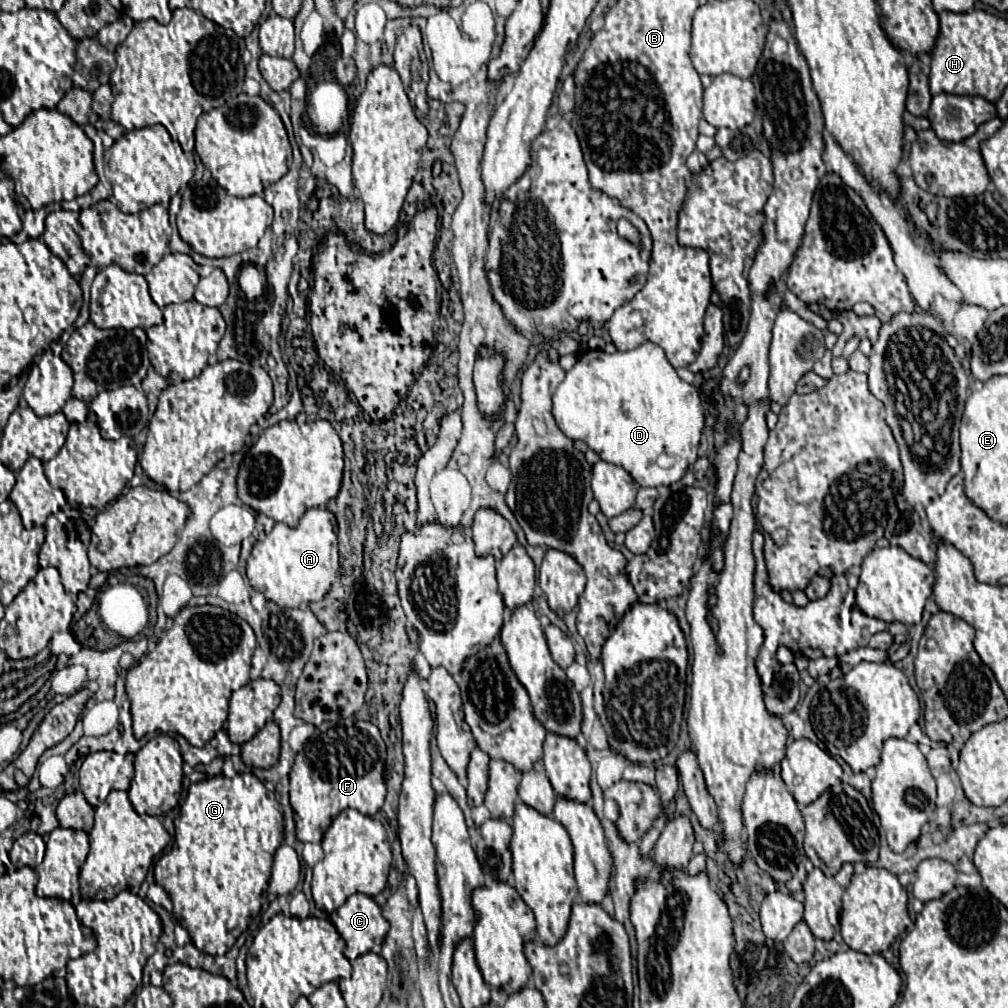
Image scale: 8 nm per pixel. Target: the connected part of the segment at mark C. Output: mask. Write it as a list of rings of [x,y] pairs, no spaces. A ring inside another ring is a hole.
[[[353,894],[337,908],[335,928],[345,940],[345,956],[353,962],[357,956],[379,946],[389,930],[389,922],[381,916],[381,908],[371,896]]]

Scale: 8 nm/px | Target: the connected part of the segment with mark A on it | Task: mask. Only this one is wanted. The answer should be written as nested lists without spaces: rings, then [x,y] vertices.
[[[309,508],[301,516],[301,520],[299,520],[299,524],[295,528],[291,528],[291,526],[287,526],[283,522],[277,522],[273,526],[273,530],[263,540],[255,542],[253,552],[251,552],[249,560],[247,560],[247,578],[249,578],[251,586],[255,590],[263,592],[267,600],[275,602],[281,608],[297,608],[301,604],[321,600],[329,592],[338,570],[338,533],[335,514],[325,510],[325,508]]]

